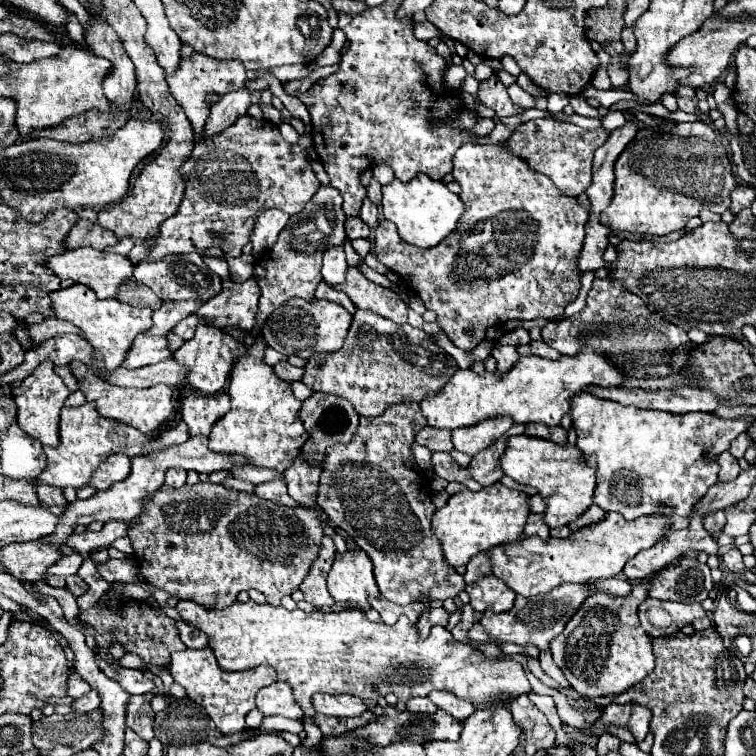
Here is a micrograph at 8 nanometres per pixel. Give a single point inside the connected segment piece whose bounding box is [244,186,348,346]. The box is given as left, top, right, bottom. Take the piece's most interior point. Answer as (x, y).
(293, 267)

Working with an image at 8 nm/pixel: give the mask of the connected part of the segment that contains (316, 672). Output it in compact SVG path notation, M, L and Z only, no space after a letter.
M180 600L180 602L176 604L176 610L178 610L180 618L182 618L186 624L198 628L200 632L204 632L204 634L208 636L208 646L212 648L212 652L214 652L214 656L216 656L216 660L218 660L218 664L220 664L222 670L226 670L226 672L236 672L236 670L254 668L254 666L258 666L258 664L268 664L268 666L272 666L272 668L276 670L278 680L282 680L282 682L286 682L286 684L292 686L294 698L296 698L296 702L298 702L298 704L302 706L302 710L304 710L304 720L306 720L304 732L306 732L308 736L306 736L306 740L304 740L302 744L306 744L308 748L310 748L312 744L318 744L318 742L322 740L322 732L318 732L318 726L312 724L312 714L314 714L312 694L316 694L316 692L326 692L326 694L344 694L344 692L348 692L348 694L356 694L356 696L362 698L362 700L378 700L378 698L382 698L382 696L386 696L386 694L392 692L392 694L398 696L400 702L406 702L406 700L412 698L412 696L428 696L428 694L434 692L434 690L448 690L448 692L454 692L456 696L462 696L462 698L470 700L474 706L506 704L510 696L518 696L518 694L530 692L528 678L526 678L526 674L524 674L524 668L522 668L518 662L514 662L514 660L498 660L498 658L486 658L476 646L454 640L454 636L450 634L450 630L444 628L444 626L434 626L432 632L430 632L430 636L428 636L426 640L422 640L422 638L418 636L416 628L414 628L414 624L408 624L406 616L402 616L394 626L386 626L384 622L378 622L378 624L376 624L376 622L370 622L360 610L340 610L340 612L322 612L322 610L316 610L316 612L306 614L306 612L300 610L300 608L296 608L296 610L290 612L290 610L282 608L282 606L274 608L274 606L270 606L270 604L256 604L254 600L248 600L248 602L238 602L238 600L236 600L232 606L222 608L222 610L218 610L218 608L204 608L204 606L200 606L200 604L192 602L192 600Z

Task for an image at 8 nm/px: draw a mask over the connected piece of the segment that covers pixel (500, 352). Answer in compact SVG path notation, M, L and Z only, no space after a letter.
M506 344L506 346L500 346L500 348L494 348L492 350L492 356L498 360L498 374L506 372L506 368L510 368L510 364L514 364L520 354L518 354L518 344Z

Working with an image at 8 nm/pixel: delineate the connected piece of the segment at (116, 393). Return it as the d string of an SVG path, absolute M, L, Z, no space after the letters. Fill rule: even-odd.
M74 362L74 364L70 364L70 368L80 384L80 392L86 396L88 402L96 404L96 410L100 416L106 416L116 422L124 422L132 428L138 428L142 434L156 432L176 410L176 400L172 396L172 390L164 384L158 384L152 388L122 388L122 386L114 386L114 384L98 378L82 362Z

